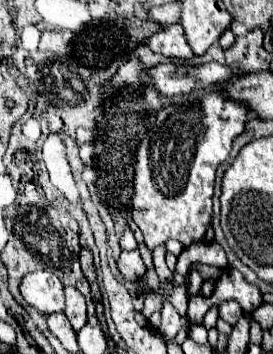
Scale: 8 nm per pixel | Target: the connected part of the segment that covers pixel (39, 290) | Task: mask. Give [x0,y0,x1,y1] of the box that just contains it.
[20,270,64,316]

